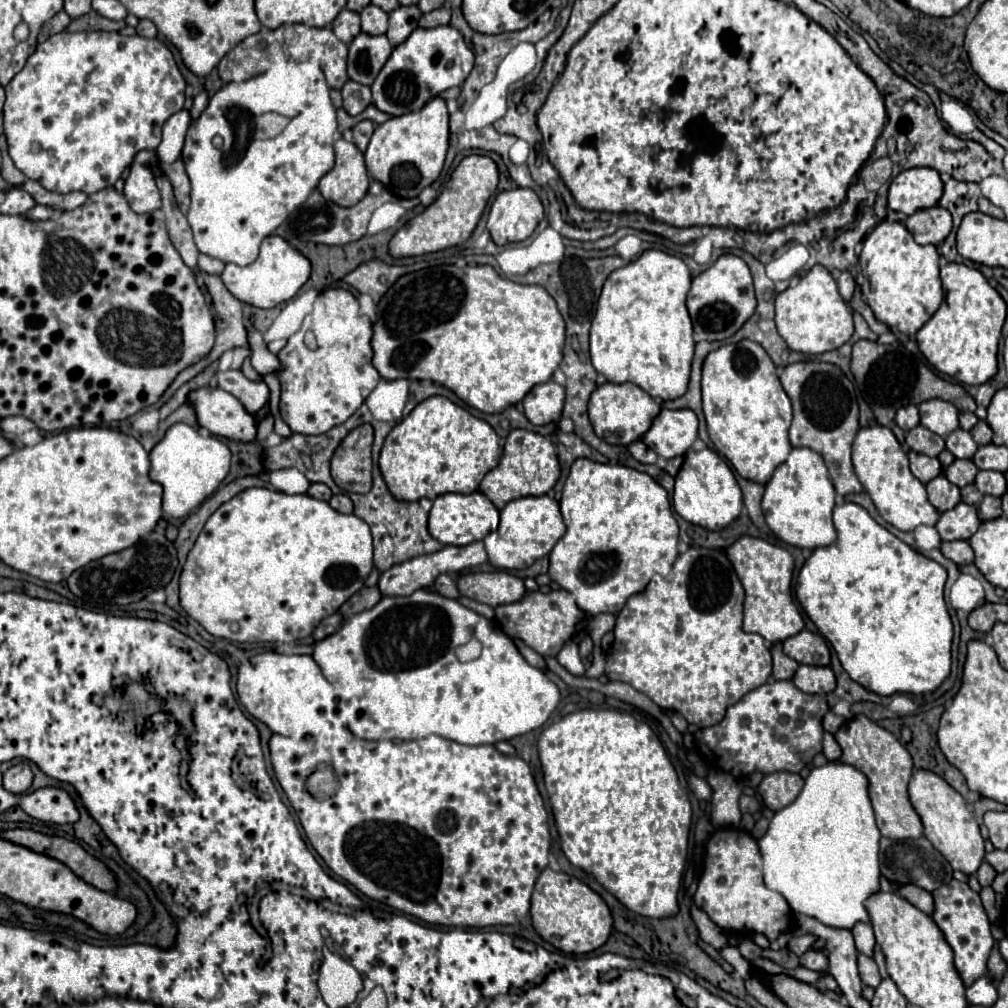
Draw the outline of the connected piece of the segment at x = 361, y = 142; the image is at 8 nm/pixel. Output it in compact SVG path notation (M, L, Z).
M362 120L360 124L356 124L356 126L352 128L352 132L354 132L354 144L364 152L366 146L368 146L368 142L370 142L370 136L372 136L372 132L374 132L374 122Z

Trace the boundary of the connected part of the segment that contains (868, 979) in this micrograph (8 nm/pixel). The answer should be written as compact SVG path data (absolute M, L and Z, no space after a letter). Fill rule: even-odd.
M858 954L858 972L860 972L860 978L862 978L862 982L866 986L876 988L882 982L880 972L878 972L878 966L876 966L876 962L870 956Z

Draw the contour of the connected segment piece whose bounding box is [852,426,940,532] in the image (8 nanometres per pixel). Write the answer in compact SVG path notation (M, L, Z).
M862 428L852 444L852 464L858 480L864 486L864 492L872 498L878 514L886 522L906 532L912 532L920 524L934 526L938 522L940 512L928 502L924 484L918 478L912 478L912 472L908 468L908 456L890 428Z

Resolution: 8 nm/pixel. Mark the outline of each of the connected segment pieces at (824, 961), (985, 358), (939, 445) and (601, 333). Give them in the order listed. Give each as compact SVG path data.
M808 950L806 954L800 956L800 964L802 964L804 968L816 970L816 972L826 972L826 970L828 970L828 956L822 954L822 952Z
M946 264L940 268L940 278L944 286L944 302L936 310L936 314L918 330L918 348L926 356L926 360L942 374L948 376L958 376L962 384L984 384L988 382L996 370L998 370L998 342L1000 342L1000 332L1002 324L1006 318L1006 306L1000 294L988 284L988 280L978 272L976 268L968 268L966 264Z
M924 426L912 428L906 434L906 444L914 452L920 452L920 454L926 454L926 456L938 456L944 450L944 438L938 436L938 434L934 434L934 432L930 432Z
M646 250L638 260L614 270L604 282L596 316L590 328L590 359L595 370L606 376L608 382L632 382L656 400L680 398L688 388L690 364L694 356L692 320L686 310L686 294L690 290L688 266L660 250Z

